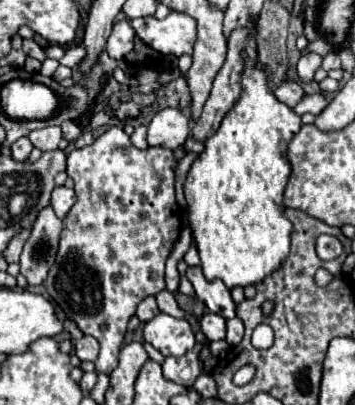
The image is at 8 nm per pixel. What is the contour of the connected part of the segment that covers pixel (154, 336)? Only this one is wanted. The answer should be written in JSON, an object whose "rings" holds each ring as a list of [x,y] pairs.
{"rings":[[[159,313],[151,321],[147,321],[143,325],[143,337],[165,357],[181,357],[195,347],[195,335],[191,325],[167,313]]]}

